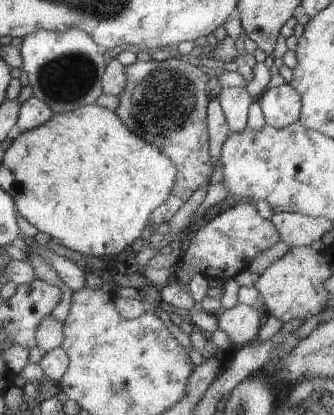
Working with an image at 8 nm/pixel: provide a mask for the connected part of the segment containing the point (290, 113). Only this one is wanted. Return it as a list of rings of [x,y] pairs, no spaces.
[[[288,83],[264,91],[258,96],[258,102],[266,125],[280,130],[299,120],[301,96]]]

